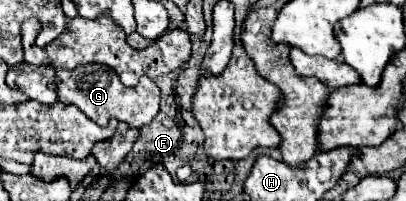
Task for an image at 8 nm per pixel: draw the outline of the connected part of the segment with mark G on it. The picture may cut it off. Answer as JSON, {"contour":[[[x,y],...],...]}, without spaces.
{"contour":[[[84,64],[74,70],[58,68],[56,94],[60,102],[78,106],[90,120],[94,120],[100,126],[106,126],[110,118],[116,118],[126,122],[130,128],[142,128],[144,124],[150,124],[154,120],[154,116],[158,114],[158,104],[160,104],[160,90],[152,78],[142,76],[138,86],[126,88],[118,80],[116,72],[102,64]]]}

